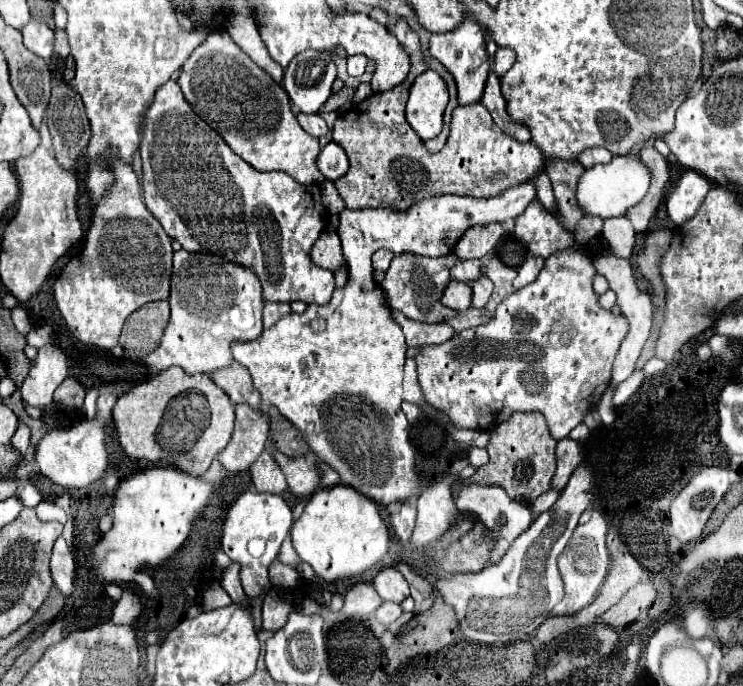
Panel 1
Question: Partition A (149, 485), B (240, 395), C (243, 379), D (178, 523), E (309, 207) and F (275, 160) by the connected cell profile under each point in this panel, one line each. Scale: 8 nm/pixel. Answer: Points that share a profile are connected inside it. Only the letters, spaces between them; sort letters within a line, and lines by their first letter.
A D
B C
E
F

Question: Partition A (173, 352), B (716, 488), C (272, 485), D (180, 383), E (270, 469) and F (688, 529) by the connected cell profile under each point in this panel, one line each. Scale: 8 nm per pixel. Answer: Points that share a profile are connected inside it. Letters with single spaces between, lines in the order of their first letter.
A
B F
C E
D

